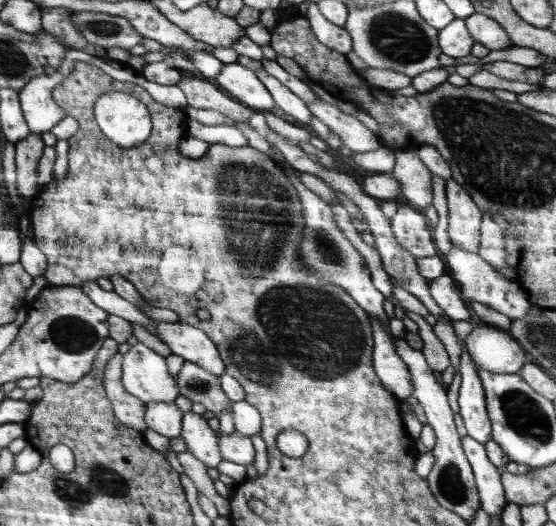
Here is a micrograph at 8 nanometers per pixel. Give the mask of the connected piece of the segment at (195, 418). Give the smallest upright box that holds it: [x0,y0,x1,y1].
[180,411,225,469]

